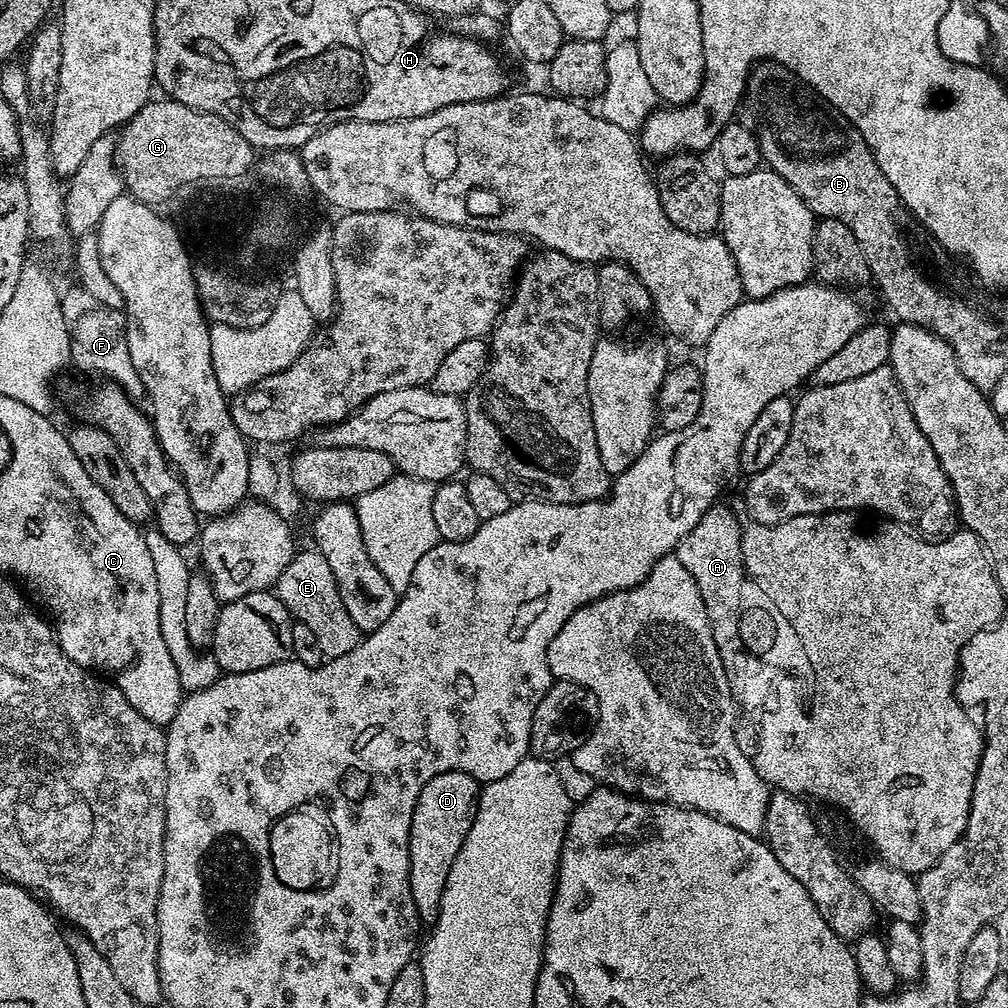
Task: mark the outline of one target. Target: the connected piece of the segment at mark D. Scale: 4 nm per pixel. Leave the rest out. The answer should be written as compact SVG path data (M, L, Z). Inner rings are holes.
M447 772L430 778L430 782L422 786L422 794L418 794L414 818L410 822L410 894L414 894L414 906L425 925L431 926L436 922L442 890L446 886L446 878L450 878L450 866L454 866L458 850L462 850L462 842L466 842L466 834L470 834L470 826L474 822L480 789L481 785L470 774Z

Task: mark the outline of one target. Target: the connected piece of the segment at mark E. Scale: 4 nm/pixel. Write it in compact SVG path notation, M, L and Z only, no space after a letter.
M297 551L290 566L286 566L286 570L282 570L282 574L276 580L274 591L276 597L286 606L293 621L299 627L301 624L316 639L324 658L350 654L350 650L354 650L354 646L360 644L362 633L358 626L354 626L346 606L342 606L342 594L334 582L330 562L326 562L326 558L322 558L320 552Z

